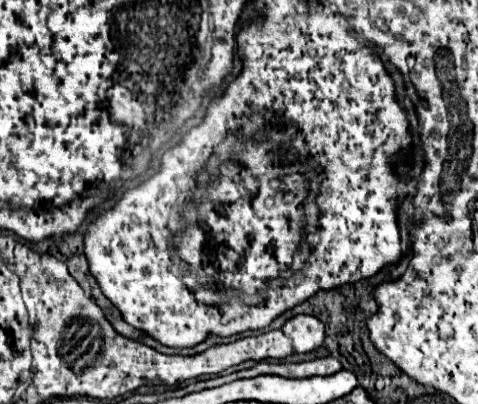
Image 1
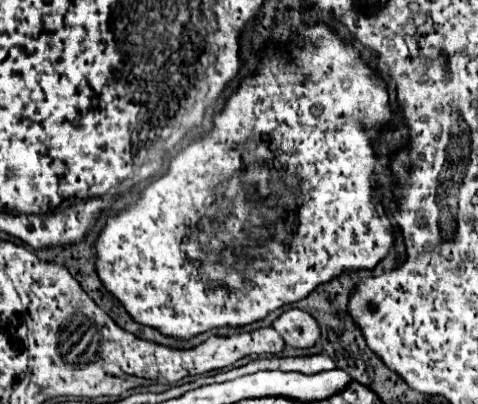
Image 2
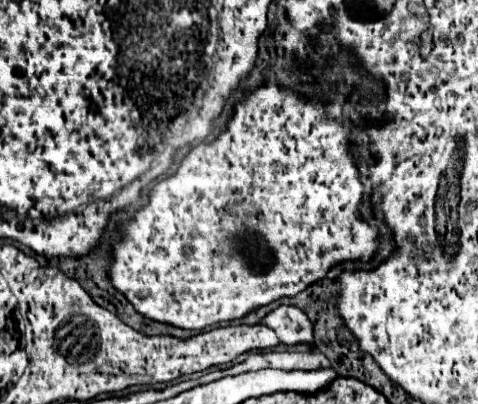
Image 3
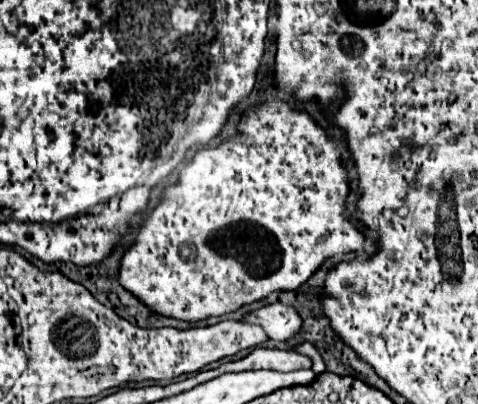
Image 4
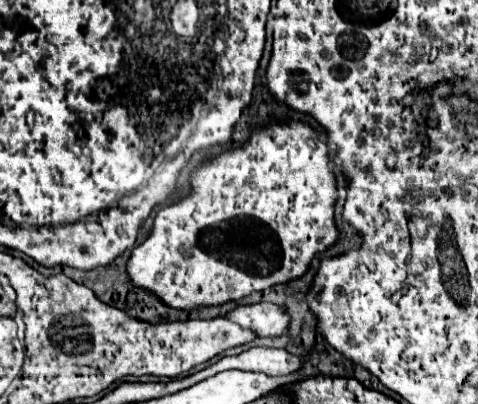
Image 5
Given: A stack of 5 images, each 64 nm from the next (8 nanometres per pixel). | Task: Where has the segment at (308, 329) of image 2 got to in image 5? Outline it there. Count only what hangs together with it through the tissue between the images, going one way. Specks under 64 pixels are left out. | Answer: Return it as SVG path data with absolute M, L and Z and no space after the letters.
M266 302L248 304L248 306L240 304L234 310L226 312L224 318L240 324L242 328L254 330L258 336L280 336L290 322L286 312Z

